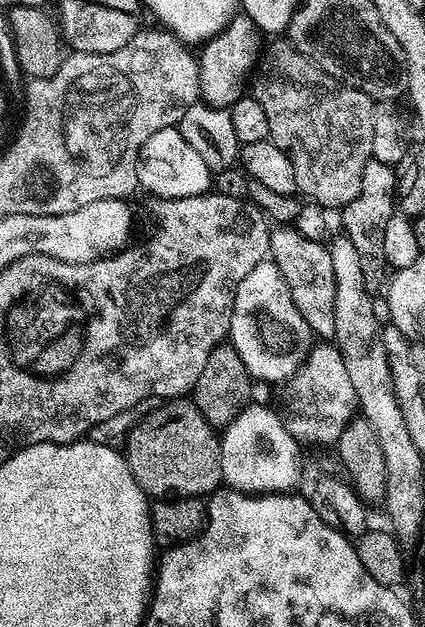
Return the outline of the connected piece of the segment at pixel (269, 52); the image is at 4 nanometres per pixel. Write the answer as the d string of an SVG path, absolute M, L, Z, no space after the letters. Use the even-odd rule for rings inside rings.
M273 40L273 42L264 47L263 53L260 55L260 61L256 65L255 73L251 78L251 97L259 100L259 104L263 107L263 113L267 115L267 128L269 129L268 141L275 143L279 148L283 148L283 152L287 152L287 156L291 160L291 164L295 164L295 184L298 191L306 199L317 202L324 208L344 208L348 202L355 200L355 196L359 196L359 184L363 184L363 168L367 168L369 159L373 157L373 112L375 109L374 99L368 98L362 90L357 90L353 86L346 86L344 82L340 82L337 78L332 78L326 70L321 70L313 63L310 58L304 58L303 55L293 48L292 42L288 40Z

